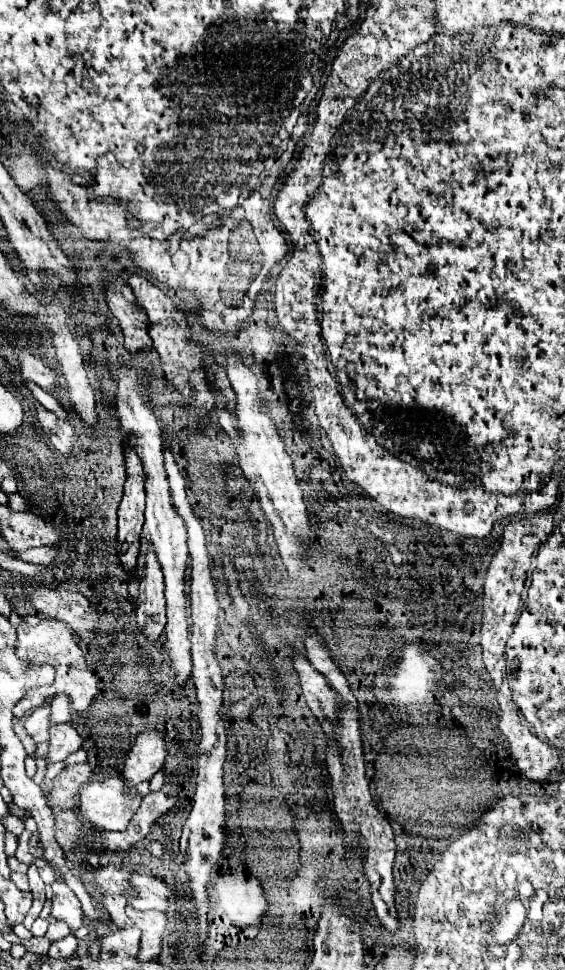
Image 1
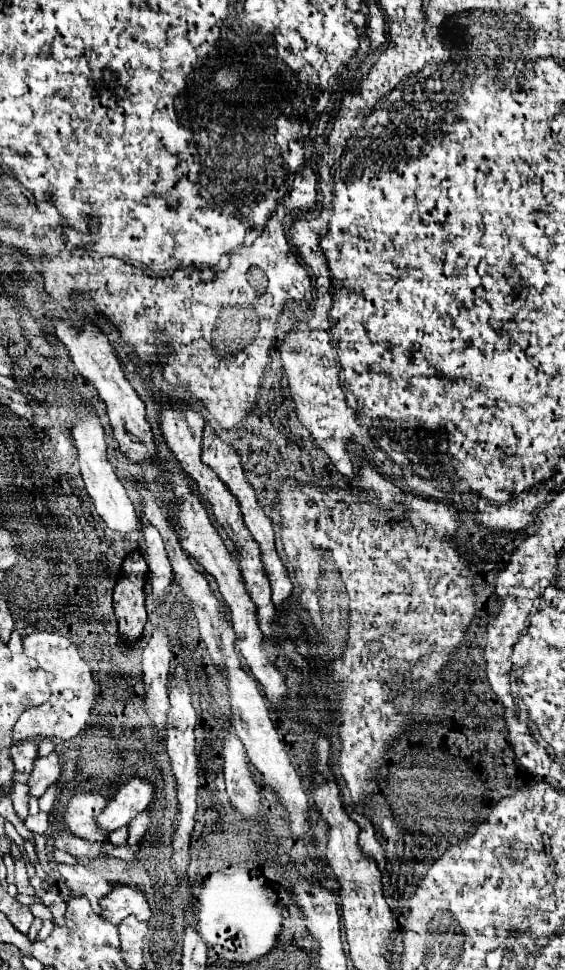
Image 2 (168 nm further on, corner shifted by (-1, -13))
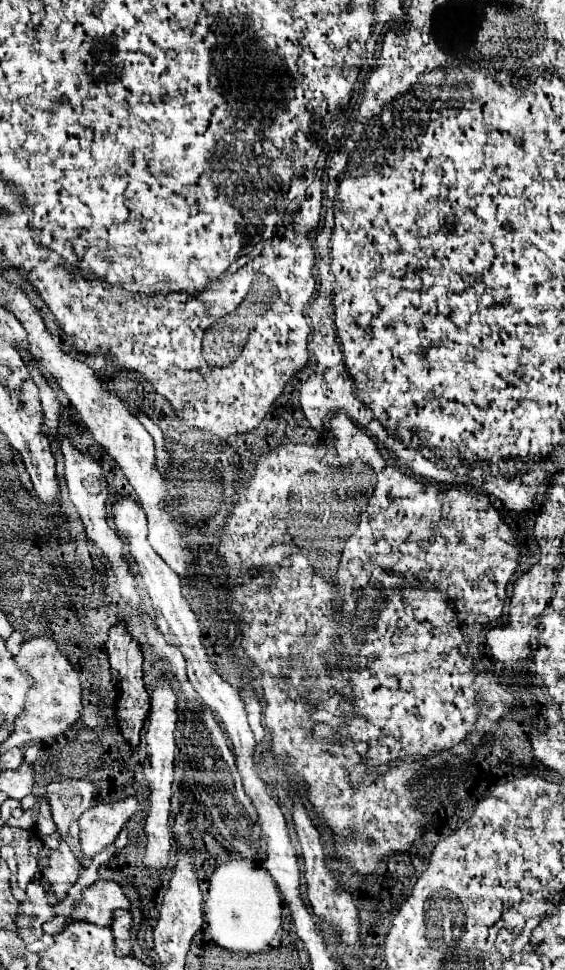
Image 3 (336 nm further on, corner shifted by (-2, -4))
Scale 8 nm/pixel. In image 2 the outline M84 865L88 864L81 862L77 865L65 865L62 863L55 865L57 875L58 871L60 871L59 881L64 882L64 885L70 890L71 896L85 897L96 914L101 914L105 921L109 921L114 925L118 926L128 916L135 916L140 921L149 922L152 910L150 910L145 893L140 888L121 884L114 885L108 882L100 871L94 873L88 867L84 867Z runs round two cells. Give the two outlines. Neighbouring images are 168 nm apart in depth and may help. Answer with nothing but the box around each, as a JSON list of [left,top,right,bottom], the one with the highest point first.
[[55,862,114,914],[99,884,152,926]]

